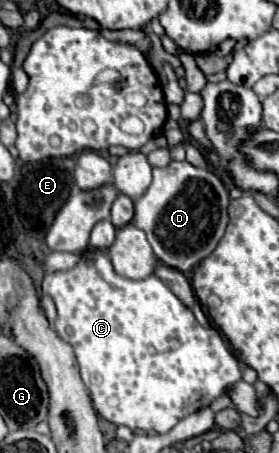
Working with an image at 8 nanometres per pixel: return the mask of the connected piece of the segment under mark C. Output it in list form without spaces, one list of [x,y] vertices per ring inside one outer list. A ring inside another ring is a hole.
[[[84,251],[74,269],[46,275],[42,291],[48,293],[58,309],[54,327],[58,335],[74,347],[80,375],[90,391],[94,409],[114,425],[126,425],[132,431],[170,431],[180,419],[210,405],[216,397],[228,393],[228,387],[240,381],[240,365],[230,345],[214,327],[202,327],[194,313],[156,277],[132,281],[118,275],[102,251]]]

